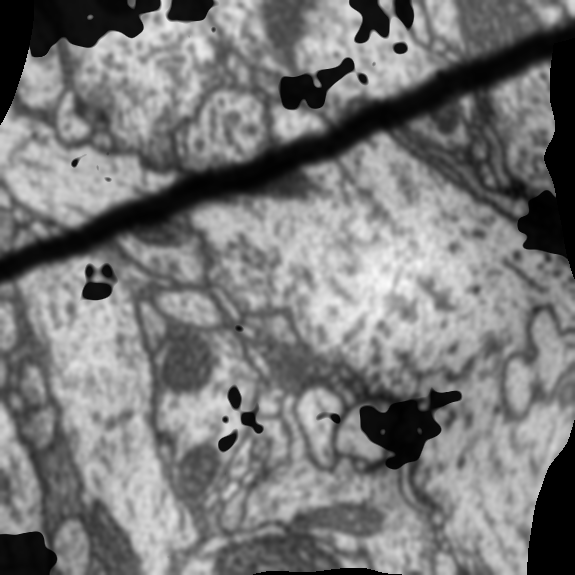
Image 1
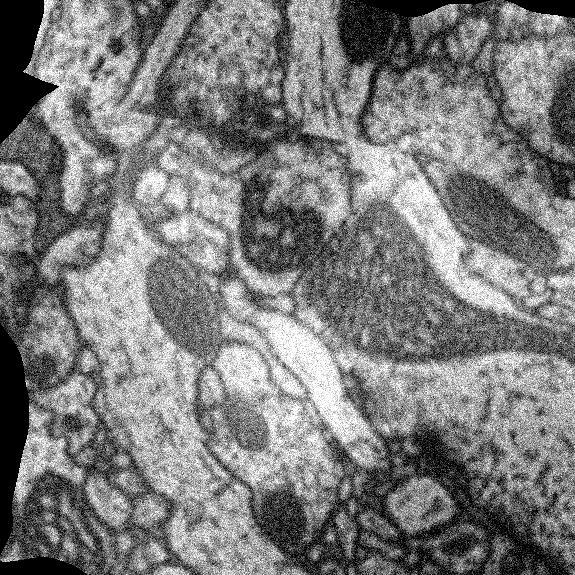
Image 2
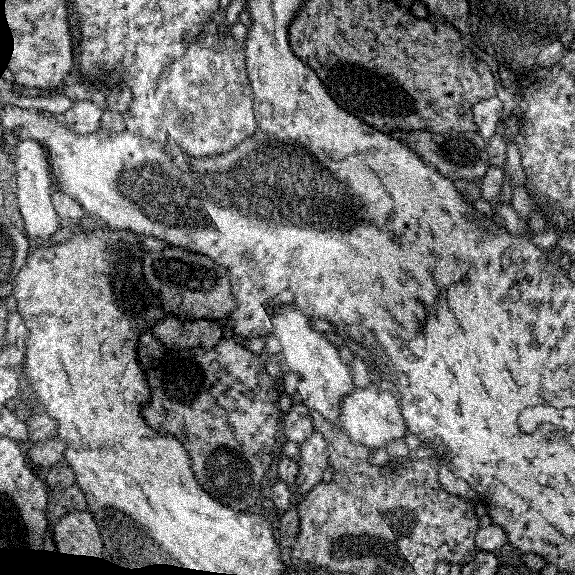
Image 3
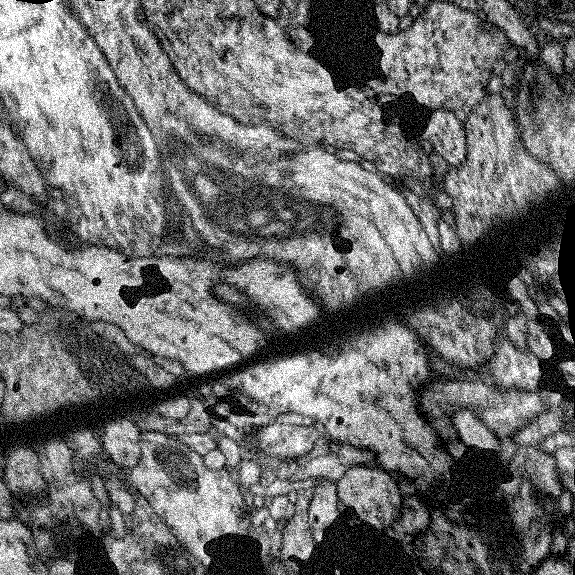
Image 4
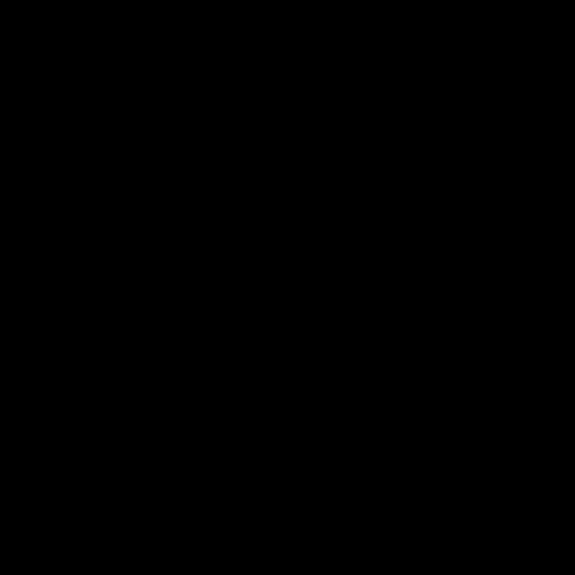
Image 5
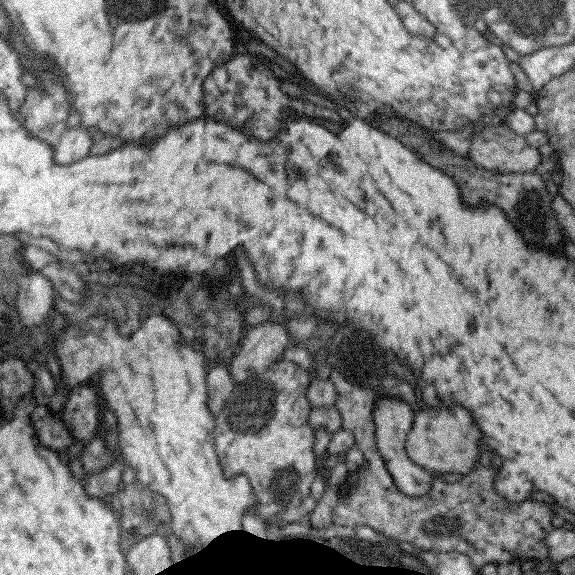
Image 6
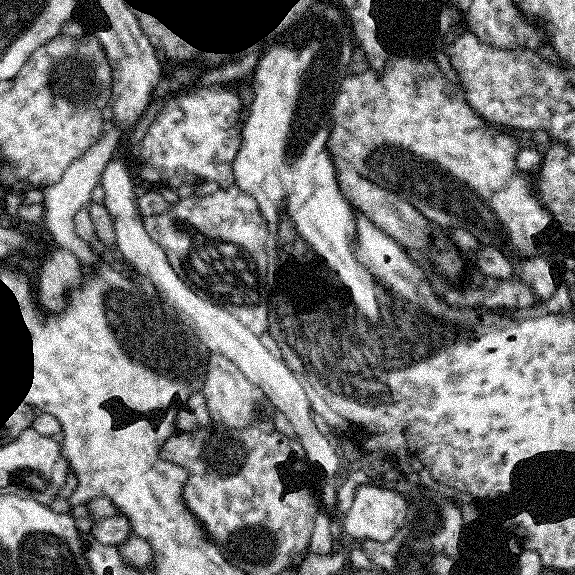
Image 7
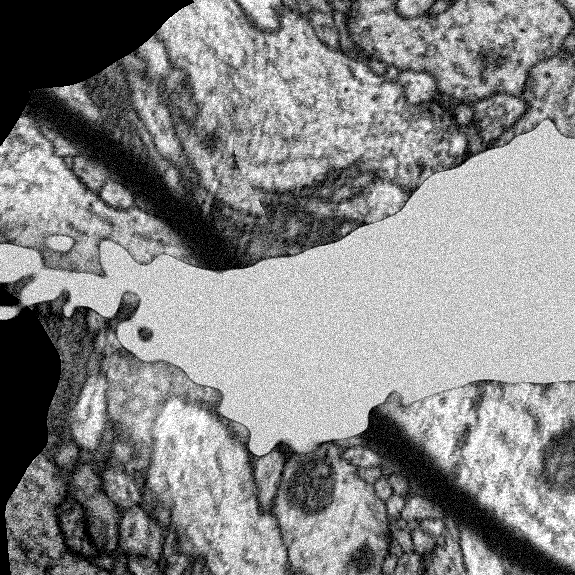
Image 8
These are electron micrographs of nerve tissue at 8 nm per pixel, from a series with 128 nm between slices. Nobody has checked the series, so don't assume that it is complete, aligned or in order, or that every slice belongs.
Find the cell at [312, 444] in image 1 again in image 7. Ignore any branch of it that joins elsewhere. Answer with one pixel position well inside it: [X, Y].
[220, 331]

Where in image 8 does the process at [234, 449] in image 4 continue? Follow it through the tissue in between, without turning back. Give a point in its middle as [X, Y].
[382, 487]

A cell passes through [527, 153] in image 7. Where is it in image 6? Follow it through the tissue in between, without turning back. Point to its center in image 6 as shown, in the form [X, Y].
[520, 121]

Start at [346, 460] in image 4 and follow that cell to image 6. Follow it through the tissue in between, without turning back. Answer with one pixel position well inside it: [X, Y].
[341, 442]

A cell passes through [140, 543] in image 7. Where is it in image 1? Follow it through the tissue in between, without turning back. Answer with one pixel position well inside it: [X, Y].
[42, 430]

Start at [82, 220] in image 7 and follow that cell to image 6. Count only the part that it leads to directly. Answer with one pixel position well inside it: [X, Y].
[73, 148]

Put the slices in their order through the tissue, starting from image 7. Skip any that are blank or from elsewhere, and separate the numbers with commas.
7, 2, 3, 1, 6, 8, 4

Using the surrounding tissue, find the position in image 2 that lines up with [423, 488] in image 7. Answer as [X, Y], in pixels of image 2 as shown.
[467, 509]

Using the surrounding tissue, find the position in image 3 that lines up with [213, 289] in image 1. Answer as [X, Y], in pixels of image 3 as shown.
[220, 319]

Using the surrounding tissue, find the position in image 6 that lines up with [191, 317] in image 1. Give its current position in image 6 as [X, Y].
[257, 351]

